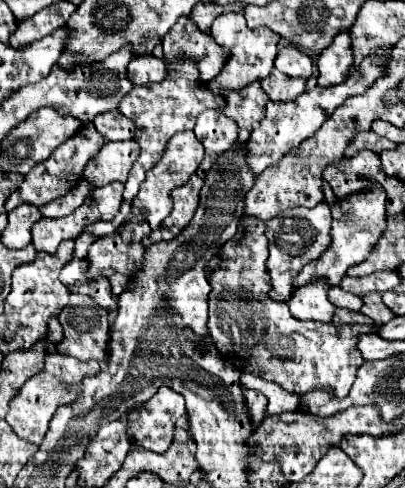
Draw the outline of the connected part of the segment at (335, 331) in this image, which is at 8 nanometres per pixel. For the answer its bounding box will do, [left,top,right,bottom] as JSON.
[206,217,380,399]

